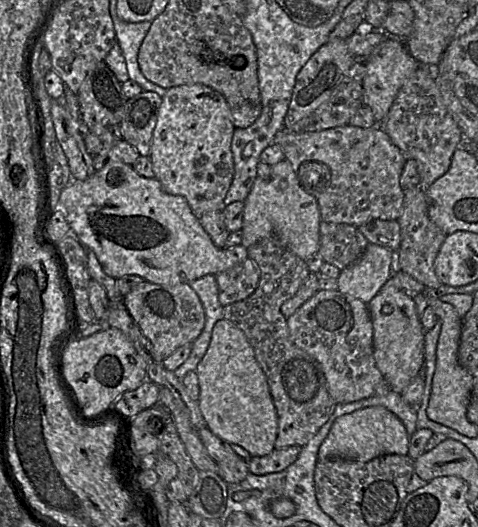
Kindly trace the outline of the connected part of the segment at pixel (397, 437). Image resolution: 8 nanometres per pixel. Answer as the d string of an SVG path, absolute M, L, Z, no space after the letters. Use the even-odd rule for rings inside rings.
M369 407L338 417L318 450L318 461L341 458L368 462L383 455L407 455L410 435L404 424L384 407Z

